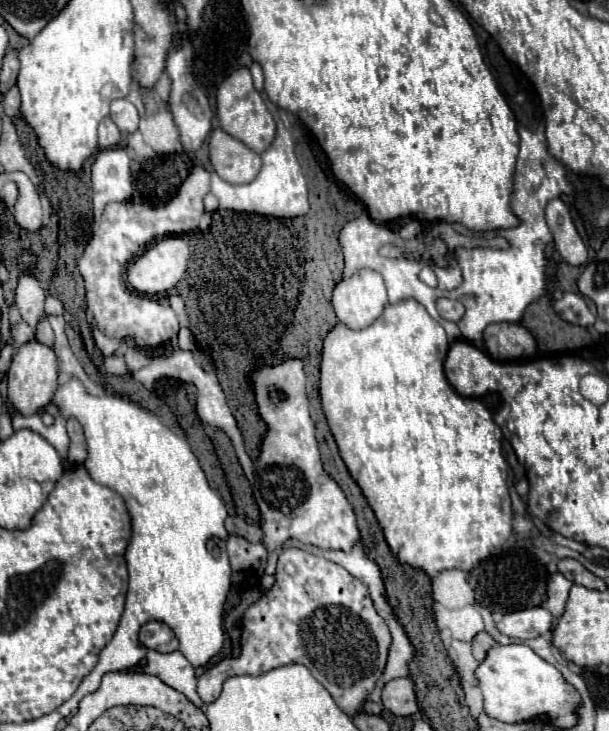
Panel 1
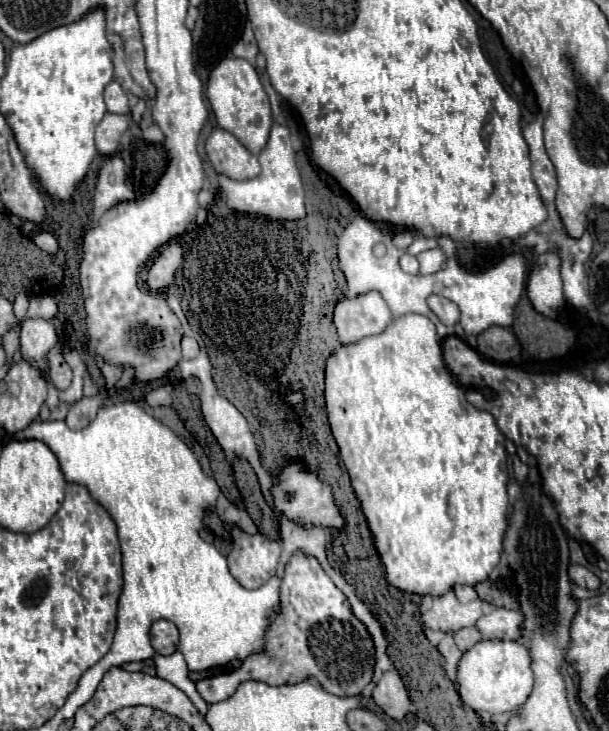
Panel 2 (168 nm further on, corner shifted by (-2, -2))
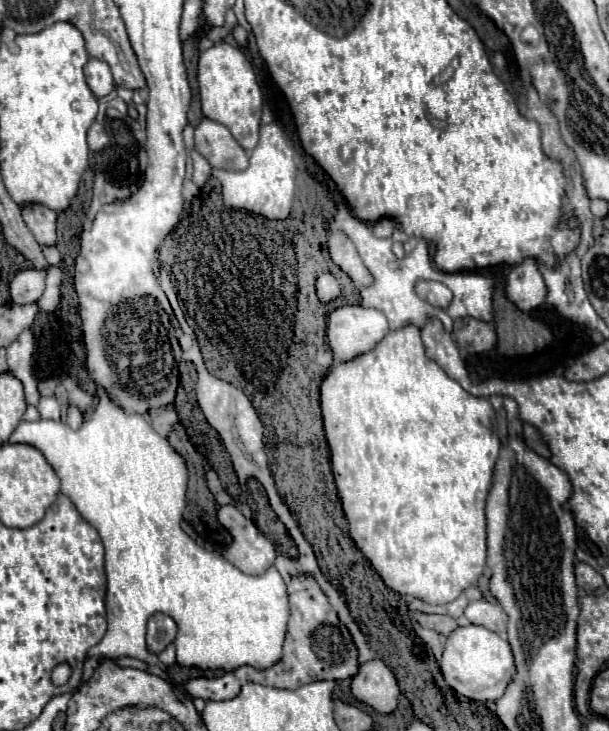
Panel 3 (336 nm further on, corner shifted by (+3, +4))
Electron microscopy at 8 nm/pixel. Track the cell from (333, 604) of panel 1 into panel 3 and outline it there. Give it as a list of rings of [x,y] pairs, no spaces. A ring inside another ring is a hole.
[[[306,574],[294,576],[292,582],[288,584],[288,596],[290,596],[290,612],[292,614],[290,614],[290,622],[288,622],[288,634],[286,634],[286,642],[284,642],[282,660],[262,672],[254,670],[250,666],[242,666],[232,672],[226,672],[222,678],[190,680],[186,684],[186,690],[192,698],[230,700],[240,692],[240,688],[246,682],[294,690],[312,680],[344,680],[344,678],[352,678],[358,672],[358,658],[356,658],[358,652],[352,642],[352,636],[346,630],[346,626],[338,620],[336,612],[328,604],[328,598],[324,596],[324,592],[316,584],[316,580]]]

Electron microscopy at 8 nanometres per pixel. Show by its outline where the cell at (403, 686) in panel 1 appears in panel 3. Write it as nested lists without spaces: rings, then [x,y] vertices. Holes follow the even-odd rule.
[[[378,658],[358,666],[358,674],[352,678],[350,690],[358,702],[372,706],[380,714],[394,712],[398,706],[400,688],[396,678],[392,670]]]

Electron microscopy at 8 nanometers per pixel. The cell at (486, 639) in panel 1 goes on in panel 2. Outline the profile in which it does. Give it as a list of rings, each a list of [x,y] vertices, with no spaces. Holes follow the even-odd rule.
[[[463,628],[453,634],[457,646],[461,652],[467,652],[467,648],[473,648],[479,640],[483,640],[483,634],[477,628]]]

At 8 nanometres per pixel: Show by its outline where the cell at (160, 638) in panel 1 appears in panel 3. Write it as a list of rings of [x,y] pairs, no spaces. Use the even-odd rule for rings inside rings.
[[[154,614],[148,620],[148,652],[160,654],[176,638],[176,622],[168,614]]]

